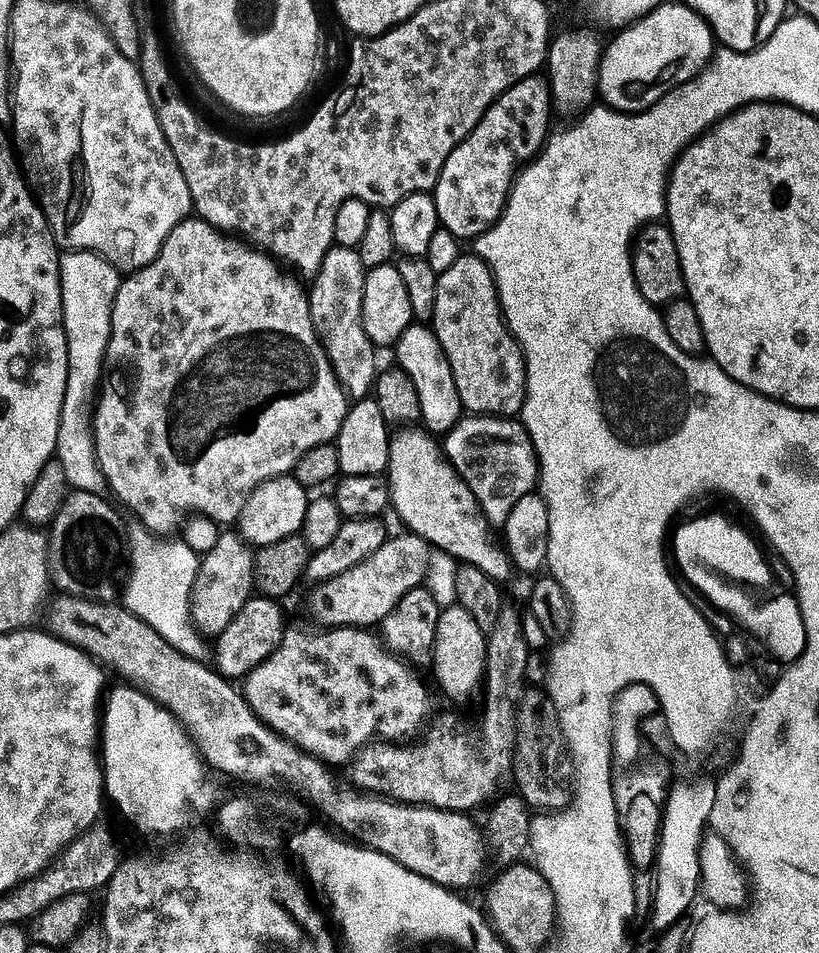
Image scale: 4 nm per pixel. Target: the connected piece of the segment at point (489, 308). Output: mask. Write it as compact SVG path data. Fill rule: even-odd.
M462 254L458 262L450 266L450 270L440 273L438 298L434 301L430 327L450 362L450 370L454 372L454 386L458 388L458 398L465 413L505 418L516 418L523 413L524 400L528 397L528 371L524 352L504 321L496 279L492 277L486 261L475 254Z

